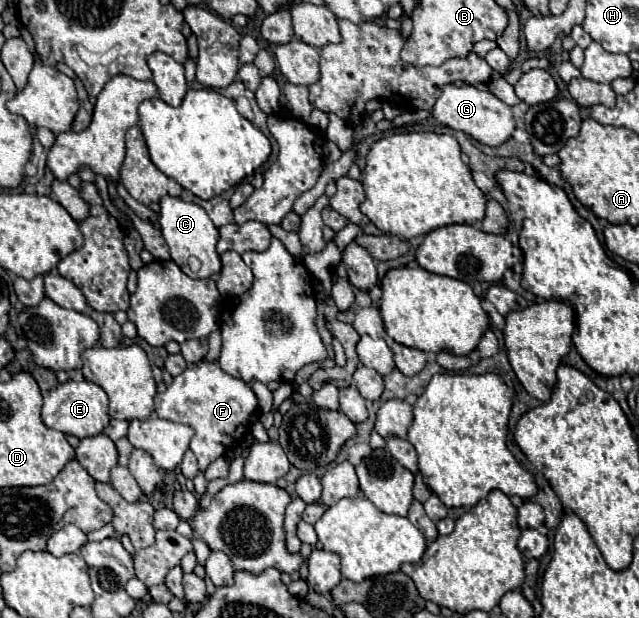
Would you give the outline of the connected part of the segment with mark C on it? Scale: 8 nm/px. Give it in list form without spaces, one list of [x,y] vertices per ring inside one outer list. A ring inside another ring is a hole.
[[[163,196],[159,204],[159,228],[163,232],[163,238],[165,238],[167,246],[169,246],[171,260],[187,276],[195,276],[195,278],[217,276],[221,272],[221,260],[219,260],[217,250],[215,250],[215,244],[219,240],[219,230],[215,228],[215,224],[207,216],[207,212],[201,206],[197,206],[195,202],[183,202],[181,198],[173,198],[173,196]],[[189,256],[197,256],[201,260],[201,270],[197,274],[193,274],[187,266]]]

